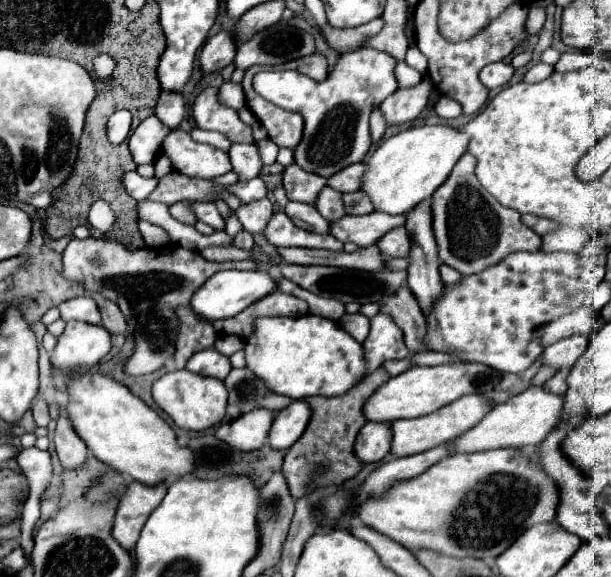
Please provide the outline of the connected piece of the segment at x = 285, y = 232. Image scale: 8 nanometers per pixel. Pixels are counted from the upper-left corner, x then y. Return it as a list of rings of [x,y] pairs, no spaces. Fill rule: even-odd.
[[[276,211],[272,215],[264,235],[276,247],[312,247],[312,249],[330,249],[330,251],[342,249],[342,243],[332,235],[318,235],[312,231],[304,231],[302,227],[296,227],[284,211]]]

